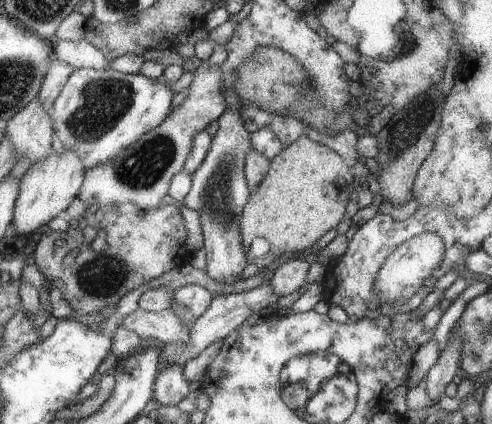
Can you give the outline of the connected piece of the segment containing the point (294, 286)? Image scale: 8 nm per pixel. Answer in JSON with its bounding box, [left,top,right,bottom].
[271,258,311,302]

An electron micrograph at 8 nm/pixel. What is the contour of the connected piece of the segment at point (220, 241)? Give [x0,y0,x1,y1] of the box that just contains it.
[184,103,254,284]

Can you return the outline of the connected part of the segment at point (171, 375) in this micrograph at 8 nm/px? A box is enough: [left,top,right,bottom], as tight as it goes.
[153,366,191,406]

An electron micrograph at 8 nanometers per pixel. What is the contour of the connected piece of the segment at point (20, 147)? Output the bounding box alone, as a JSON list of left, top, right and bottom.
[8,97,53,165]

